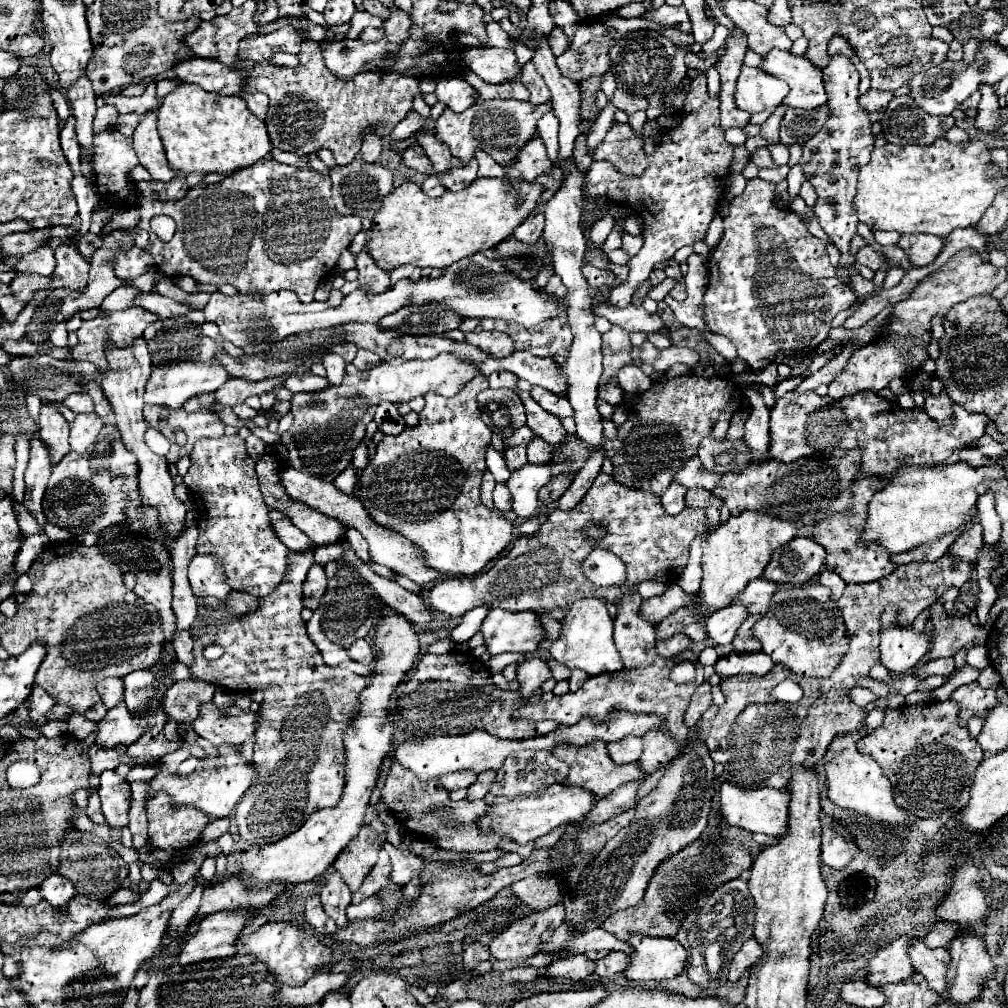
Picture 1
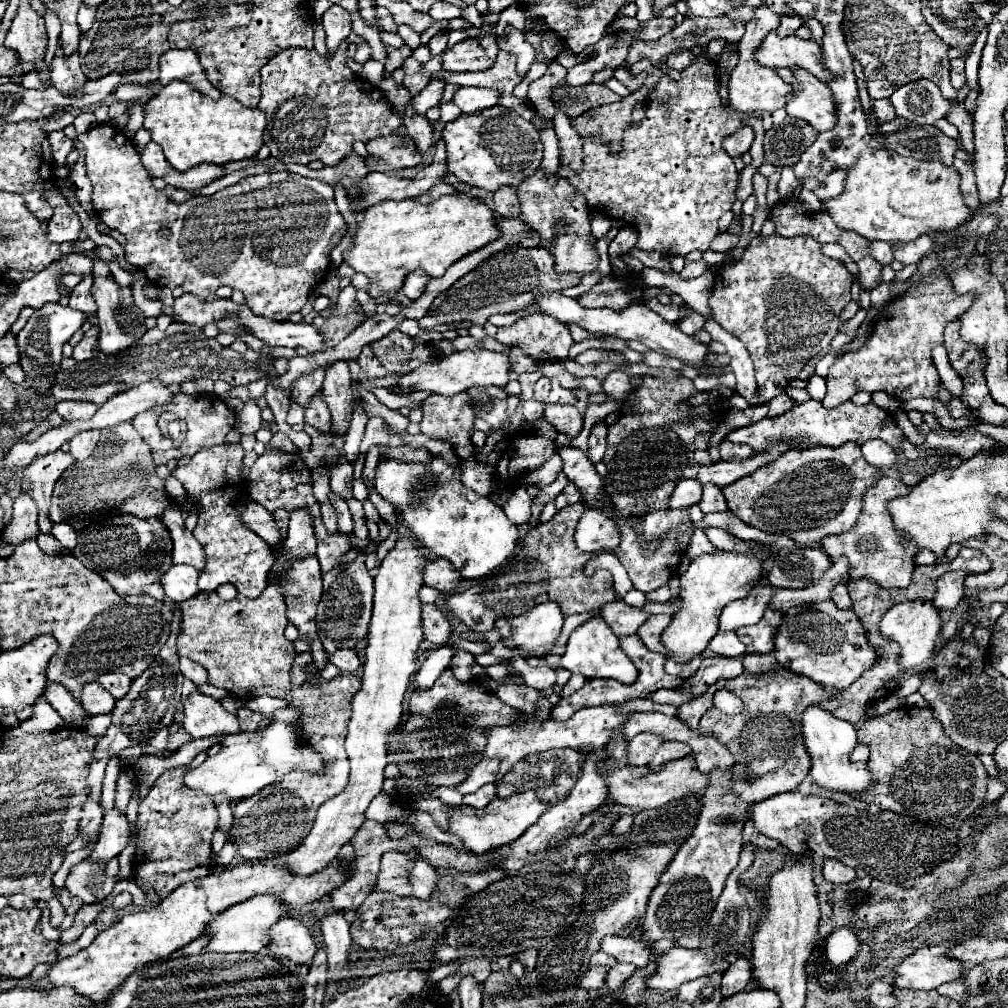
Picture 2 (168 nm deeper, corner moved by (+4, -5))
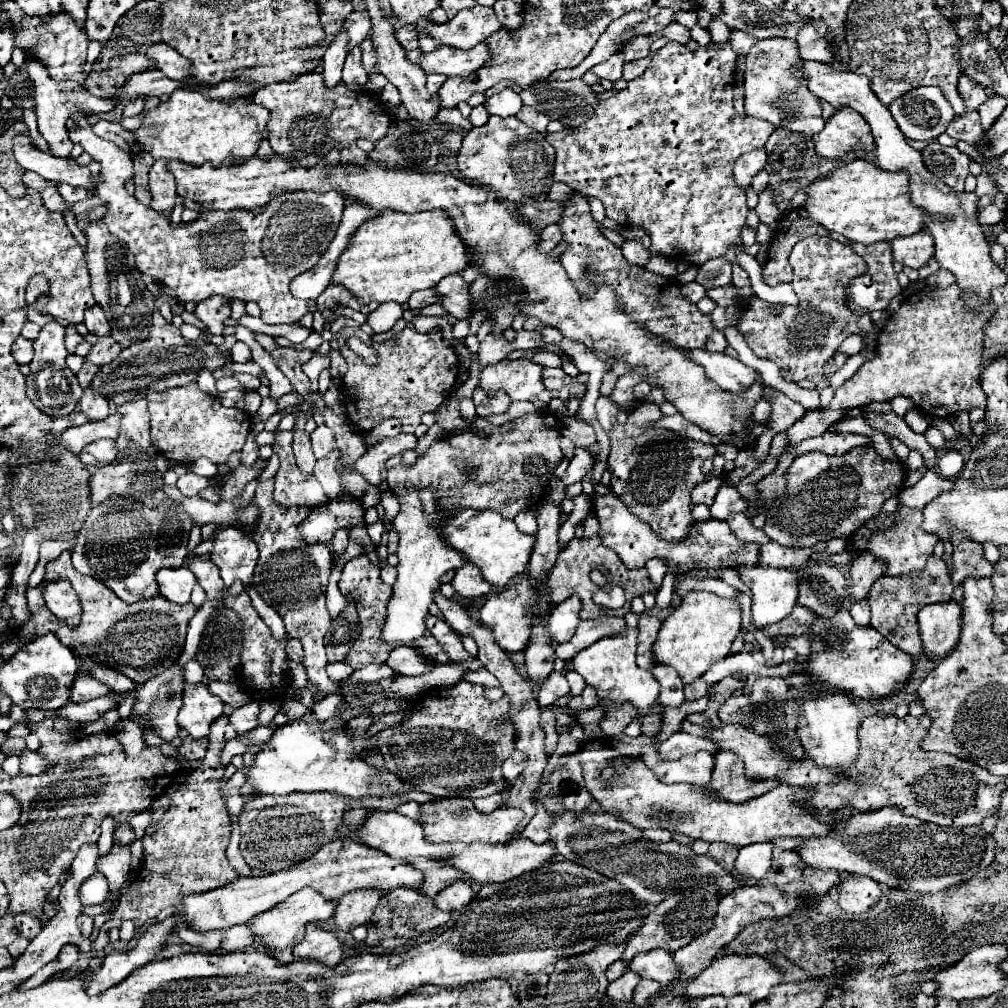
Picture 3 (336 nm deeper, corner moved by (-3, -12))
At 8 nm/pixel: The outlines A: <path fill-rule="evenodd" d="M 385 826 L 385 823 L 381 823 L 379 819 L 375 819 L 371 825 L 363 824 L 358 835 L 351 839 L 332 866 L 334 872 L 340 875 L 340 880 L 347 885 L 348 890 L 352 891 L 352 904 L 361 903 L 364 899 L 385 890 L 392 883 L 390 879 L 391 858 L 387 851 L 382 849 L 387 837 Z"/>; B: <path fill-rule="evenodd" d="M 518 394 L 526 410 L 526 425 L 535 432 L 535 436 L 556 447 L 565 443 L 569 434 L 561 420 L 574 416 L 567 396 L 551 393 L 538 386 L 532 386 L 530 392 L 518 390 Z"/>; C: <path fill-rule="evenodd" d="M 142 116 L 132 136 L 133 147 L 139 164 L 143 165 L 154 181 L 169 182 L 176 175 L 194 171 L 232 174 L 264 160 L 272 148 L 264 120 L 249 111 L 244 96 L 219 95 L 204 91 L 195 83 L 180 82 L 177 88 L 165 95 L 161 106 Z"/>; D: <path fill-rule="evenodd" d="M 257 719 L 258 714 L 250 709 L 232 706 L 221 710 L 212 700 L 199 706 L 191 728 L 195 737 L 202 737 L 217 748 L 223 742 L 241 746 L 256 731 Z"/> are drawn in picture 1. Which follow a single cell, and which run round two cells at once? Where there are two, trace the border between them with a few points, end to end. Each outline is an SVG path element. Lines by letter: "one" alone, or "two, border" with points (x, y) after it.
A: two, border (381, 848), (377, 853), (376, 862), (370, 868), (370, 871), (357, 890), (352, 893)
B: two, border (530, 392), (530, 395), (540, 406), (560, 420)
C: two, border (155, 111), (156, 128), (168, 165), (177, 174)
D: one

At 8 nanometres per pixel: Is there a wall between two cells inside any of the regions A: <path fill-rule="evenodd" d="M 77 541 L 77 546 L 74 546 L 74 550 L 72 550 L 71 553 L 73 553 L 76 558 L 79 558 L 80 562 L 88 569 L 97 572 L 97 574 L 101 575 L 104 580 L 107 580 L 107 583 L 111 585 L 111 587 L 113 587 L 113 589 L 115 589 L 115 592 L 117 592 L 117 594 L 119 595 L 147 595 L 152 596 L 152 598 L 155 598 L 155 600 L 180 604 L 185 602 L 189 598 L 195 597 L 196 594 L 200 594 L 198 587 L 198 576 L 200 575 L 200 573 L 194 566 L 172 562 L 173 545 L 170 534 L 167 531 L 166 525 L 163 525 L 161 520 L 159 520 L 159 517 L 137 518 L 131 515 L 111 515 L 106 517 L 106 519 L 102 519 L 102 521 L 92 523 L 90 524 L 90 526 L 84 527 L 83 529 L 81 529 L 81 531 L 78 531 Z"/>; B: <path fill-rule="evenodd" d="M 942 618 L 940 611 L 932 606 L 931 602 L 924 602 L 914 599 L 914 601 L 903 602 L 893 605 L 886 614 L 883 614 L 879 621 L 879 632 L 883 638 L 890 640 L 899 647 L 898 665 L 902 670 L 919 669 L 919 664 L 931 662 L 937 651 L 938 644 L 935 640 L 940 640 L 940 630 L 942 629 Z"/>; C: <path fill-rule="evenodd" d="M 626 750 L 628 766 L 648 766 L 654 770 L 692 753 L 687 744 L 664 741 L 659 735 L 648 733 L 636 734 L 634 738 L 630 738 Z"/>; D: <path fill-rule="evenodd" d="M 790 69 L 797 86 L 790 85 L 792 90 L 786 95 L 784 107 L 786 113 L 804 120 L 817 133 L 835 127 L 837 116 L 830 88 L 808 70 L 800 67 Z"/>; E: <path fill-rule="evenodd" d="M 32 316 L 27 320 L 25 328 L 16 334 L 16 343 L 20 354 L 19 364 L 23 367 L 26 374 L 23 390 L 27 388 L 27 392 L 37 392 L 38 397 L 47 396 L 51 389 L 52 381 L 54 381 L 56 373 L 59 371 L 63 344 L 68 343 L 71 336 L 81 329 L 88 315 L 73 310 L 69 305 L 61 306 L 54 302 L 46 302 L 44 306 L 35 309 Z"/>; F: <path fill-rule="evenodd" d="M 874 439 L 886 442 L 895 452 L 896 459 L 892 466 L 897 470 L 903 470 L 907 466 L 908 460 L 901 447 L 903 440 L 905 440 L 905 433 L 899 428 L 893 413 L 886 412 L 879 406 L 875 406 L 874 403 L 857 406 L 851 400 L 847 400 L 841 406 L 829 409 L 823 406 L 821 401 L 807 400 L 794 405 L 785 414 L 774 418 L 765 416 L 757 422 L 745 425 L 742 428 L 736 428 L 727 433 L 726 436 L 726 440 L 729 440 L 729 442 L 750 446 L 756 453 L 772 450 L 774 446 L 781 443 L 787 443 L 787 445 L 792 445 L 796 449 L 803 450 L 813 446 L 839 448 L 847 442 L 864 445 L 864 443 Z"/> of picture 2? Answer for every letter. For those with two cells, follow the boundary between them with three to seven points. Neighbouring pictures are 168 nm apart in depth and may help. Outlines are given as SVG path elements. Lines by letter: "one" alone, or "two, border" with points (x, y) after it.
A: two, border (173, 563), (159, 578), (167, 600)
B: one
C: two, border (664, 741), (654, 752), (648, 765)
D: one
E: one
F: one

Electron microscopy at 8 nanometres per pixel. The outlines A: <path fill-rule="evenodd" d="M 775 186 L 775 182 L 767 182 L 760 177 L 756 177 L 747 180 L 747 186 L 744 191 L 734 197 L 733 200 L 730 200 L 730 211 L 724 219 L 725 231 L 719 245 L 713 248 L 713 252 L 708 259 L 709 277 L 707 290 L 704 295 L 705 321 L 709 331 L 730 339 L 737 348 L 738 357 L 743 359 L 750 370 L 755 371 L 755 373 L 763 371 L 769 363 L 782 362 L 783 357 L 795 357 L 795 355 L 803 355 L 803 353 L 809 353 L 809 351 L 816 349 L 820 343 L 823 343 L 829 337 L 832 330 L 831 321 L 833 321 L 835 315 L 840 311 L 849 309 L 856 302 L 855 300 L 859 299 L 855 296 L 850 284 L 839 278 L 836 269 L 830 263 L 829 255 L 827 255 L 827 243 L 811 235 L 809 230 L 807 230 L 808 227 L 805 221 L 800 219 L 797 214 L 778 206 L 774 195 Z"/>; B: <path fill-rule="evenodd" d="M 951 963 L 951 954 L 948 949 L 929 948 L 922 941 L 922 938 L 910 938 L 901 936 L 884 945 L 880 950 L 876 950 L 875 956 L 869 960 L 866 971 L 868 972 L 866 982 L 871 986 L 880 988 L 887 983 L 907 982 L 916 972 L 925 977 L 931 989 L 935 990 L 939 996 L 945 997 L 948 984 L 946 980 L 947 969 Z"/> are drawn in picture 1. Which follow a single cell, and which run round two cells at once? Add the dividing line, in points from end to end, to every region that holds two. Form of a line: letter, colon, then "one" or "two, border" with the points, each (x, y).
A: one
B: two, border (911, 939), (908, 956), (916, 971)

